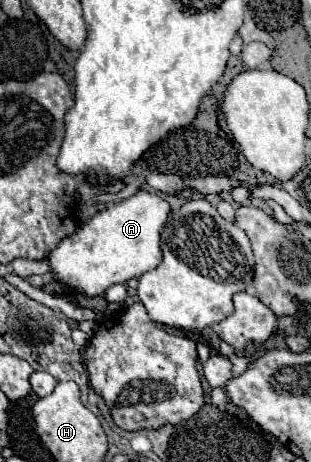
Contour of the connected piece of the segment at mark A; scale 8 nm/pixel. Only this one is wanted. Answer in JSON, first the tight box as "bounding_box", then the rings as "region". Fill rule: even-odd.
{"bounding_box":[47,192,171,298],"region":[[[137,192],[119,204],[109,204],[75,234],[63,238],[49,250],[47,262],[53,278],[65,288],[93,298],[101,296],[113,284],[125,284],[127,280],[153,270],[163,258],[159,238],[169,212],[171,206],[149,192]]]}

